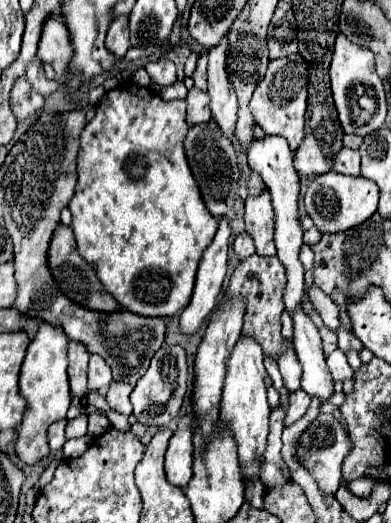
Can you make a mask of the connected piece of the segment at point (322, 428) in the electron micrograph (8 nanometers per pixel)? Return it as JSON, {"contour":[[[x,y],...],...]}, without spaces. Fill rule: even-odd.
{"contour":[[[321,413],[313,425],[301,435],[299,445],[299,457],[303,457],[303,465],[311,471],[311,475],[317,479],[319,489],[323,493],[335,493],[341,483],[341,463],[351,453],[351,439],[347,429],[343,427],[341,419],[337,419],[331,413]]]}

